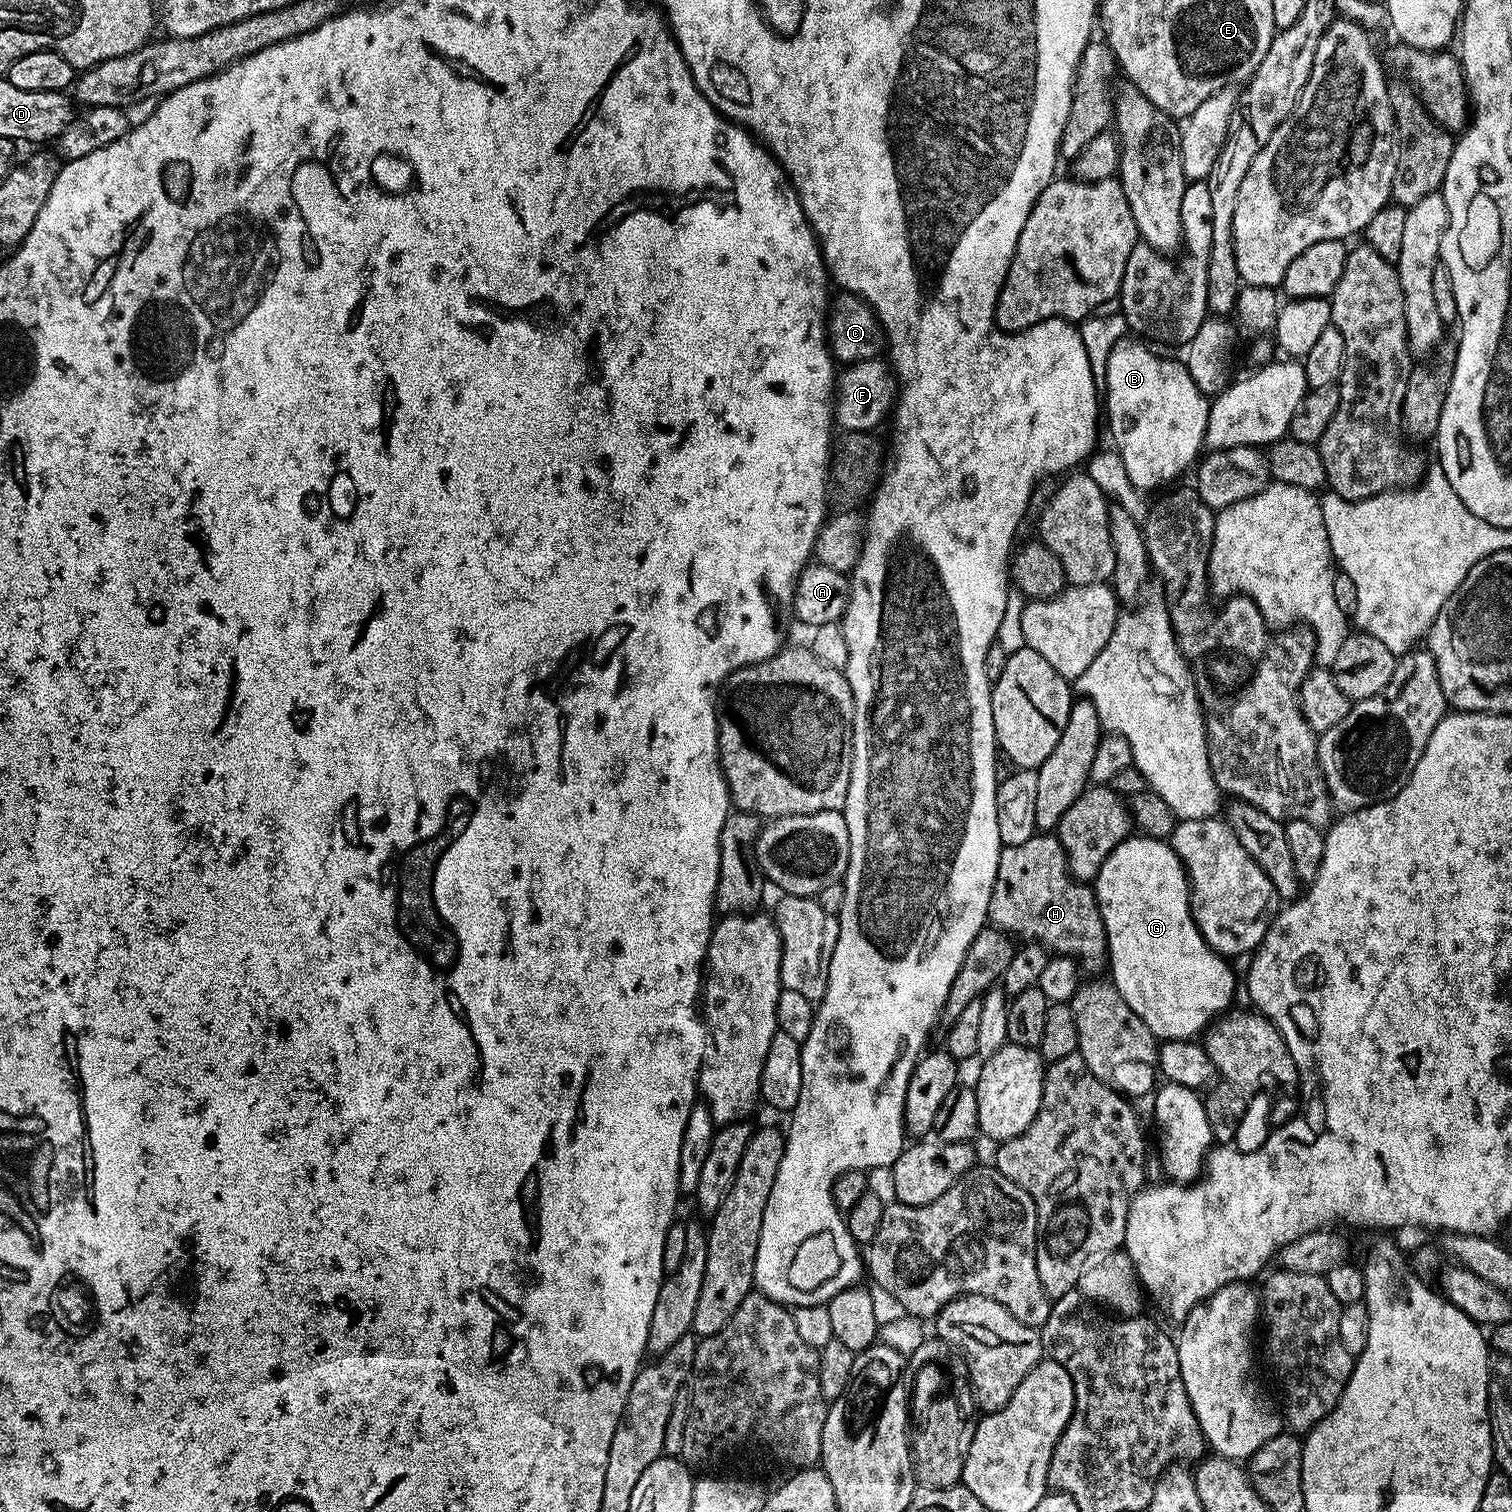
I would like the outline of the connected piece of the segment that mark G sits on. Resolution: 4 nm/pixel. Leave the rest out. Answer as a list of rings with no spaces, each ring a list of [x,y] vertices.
[[[1143,834],[1129,835],[1128,839],[1123,840],[1118,846],[1114,846],[1114,850],[1110,850],[1106,862],[1102,862],[1094,881],[1094,891],[1102,914],[1104,929],[1108,935],[1108,959],[1106,964],[1110,972],[1112,968],[1110,980],[1111,983],[1115,984],[1118,994],[1122,994],[1122,998],[1126,998],[1126,1006],[1130,1006],[1130,1010],[1134,1010],[1134,1014],[1138,1014],[1138,1018],[1142,1018],[1142,1022],[1146,1022],[1146,1026],[1152,1031],[1152,1035],[1156,1037],[1157,1041],[1190,1040],[1199,1037],[1213,1023],[1214,1017],[1223,1013],[1231,1005],[1228,1003],[1231,1002],[1232,995],[1236,992],[1236,976],[1232,973],[1231,966],[1228,965],[1231,963],[1225,957],[1219,956],[1204,941],[1198,926],[1194,922],[1192,908],[1188,904],[1188,876],[1185,874],[1182,862],[1172,848],[1171,843],[1155,840],[1152,836]]]

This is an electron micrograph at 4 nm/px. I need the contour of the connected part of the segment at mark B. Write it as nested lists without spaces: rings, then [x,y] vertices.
[[[1136,338],[1119,340],[1114,350],[1110,350],[1108,364],[1102,373],[1102,388],[1103,391],[1104,388],[1108,391],[1106,420],[1108,416],[1108,428],[1112,431],[1113,442],[1116,443],[1113,444],[1114,450],[1122,458],[1122,466],[1126,466],[1129,482],[1137,490],[1160,487],[1163,489],[1176,482],[1171,480],[1178,479],[1188,467],[1192,468],[1197,463],[1201,455],[1200,448],[1205,447],[1204,435],[1210,407],[1209,397],[1200,392],[1194,384],[1184,362],[1179,359],[1171,360],[1168,356],[1159,356],[1147,346],[1149,347],[1147,343]]]

